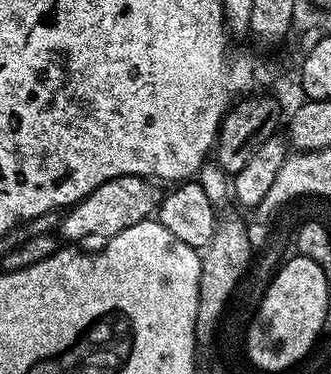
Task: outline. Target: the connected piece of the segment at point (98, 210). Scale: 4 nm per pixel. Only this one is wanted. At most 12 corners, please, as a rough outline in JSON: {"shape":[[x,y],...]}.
{"shape":[[106,179],[60,218],[67,239],[112,239],[150,219],[164,192]]}

